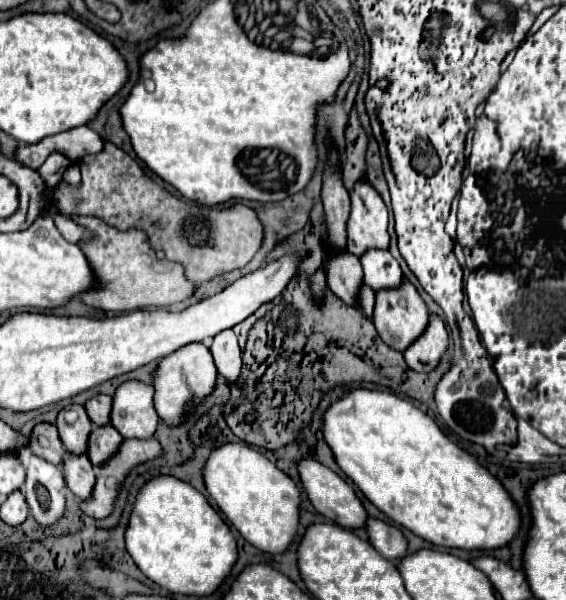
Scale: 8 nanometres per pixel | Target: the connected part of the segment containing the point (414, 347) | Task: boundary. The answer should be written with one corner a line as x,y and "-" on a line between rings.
430,314
426,334
422,334
418,342
412,342
410,348
406,348
404,358
412,370
428,372
438,364
446,346
448,346
446,326
438,314

